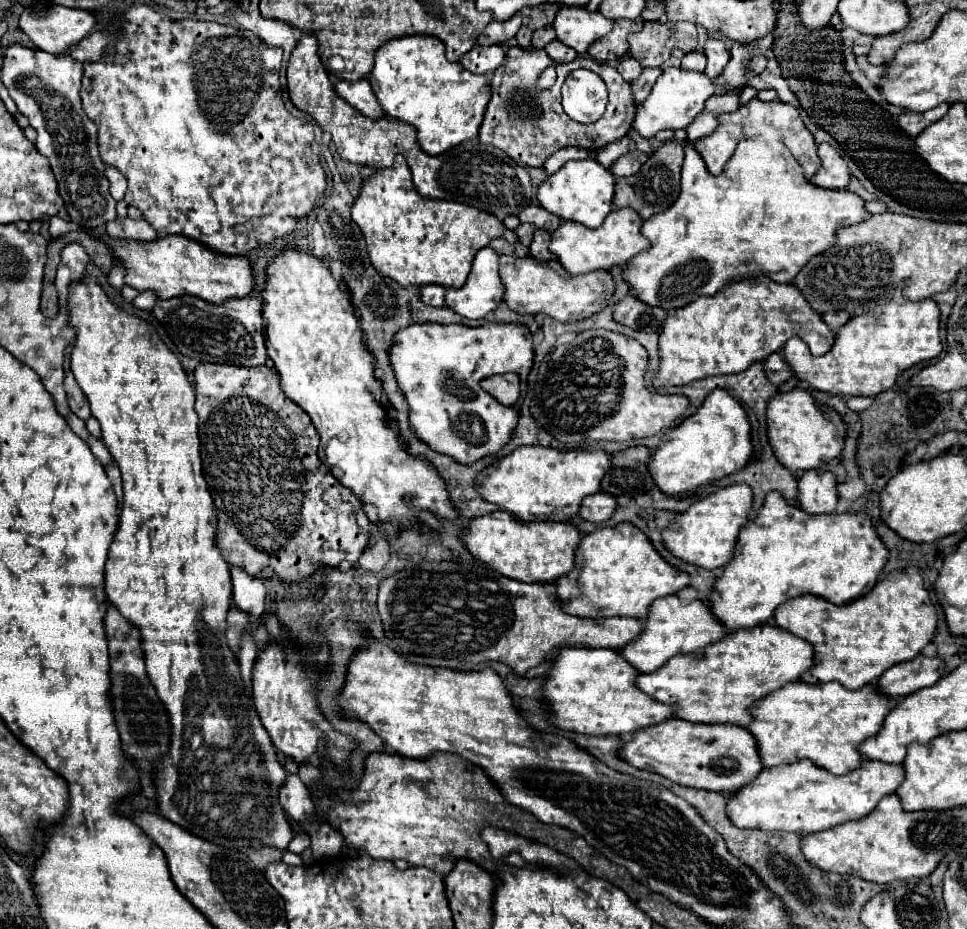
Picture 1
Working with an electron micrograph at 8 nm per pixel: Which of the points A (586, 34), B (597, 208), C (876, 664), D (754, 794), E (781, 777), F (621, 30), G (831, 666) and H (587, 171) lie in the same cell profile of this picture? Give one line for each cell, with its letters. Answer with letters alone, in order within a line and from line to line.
A
B H
C G
D E
F

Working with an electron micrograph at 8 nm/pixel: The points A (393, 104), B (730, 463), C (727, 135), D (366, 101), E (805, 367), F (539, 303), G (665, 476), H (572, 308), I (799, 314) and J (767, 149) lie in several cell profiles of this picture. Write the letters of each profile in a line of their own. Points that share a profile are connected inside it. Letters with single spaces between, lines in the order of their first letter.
A
B G
C
D
E
F H
I
J

